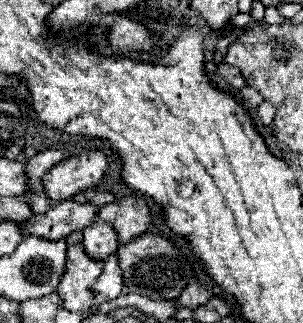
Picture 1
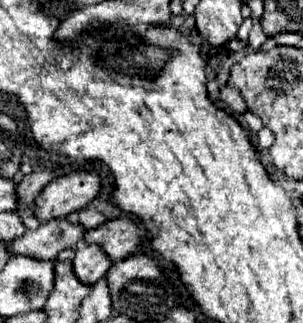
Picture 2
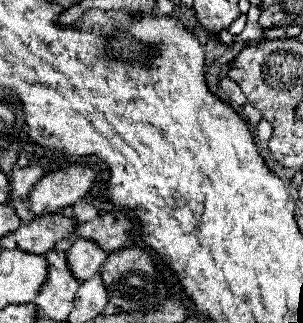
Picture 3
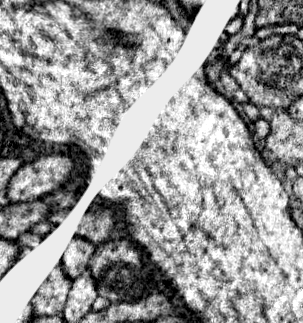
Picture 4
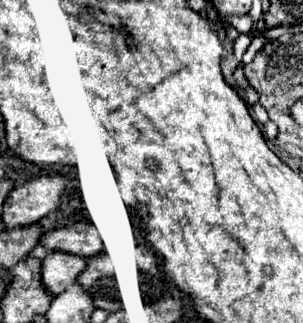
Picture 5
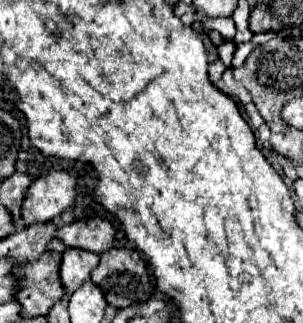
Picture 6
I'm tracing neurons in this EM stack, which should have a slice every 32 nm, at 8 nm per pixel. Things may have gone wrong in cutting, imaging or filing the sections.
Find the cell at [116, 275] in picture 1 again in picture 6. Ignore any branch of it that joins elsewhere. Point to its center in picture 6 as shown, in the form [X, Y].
[88, 305]

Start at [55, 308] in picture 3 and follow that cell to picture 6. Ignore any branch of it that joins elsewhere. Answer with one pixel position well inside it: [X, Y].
[40, 289]

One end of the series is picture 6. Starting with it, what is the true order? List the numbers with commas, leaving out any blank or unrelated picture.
6, 5, 4, 3, 2, 1

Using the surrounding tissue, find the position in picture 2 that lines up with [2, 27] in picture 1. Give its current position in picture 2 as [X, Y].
[3, 43]

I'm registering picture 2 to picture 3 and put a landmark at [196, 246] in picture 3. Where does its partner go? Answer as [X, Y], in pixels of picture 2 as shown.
[199, 254]

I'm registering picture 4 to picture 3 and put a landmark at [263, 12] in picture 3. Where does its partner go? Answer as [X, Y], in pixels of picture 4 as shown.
[261, 9]

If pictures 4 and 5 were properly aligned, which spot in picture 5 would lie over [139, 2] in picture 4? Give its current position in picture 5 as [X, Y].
[171, 5]

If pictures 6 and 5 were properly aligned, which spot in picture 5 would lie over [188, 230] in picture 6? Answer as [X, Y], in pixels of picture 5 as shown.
[201, 226]

